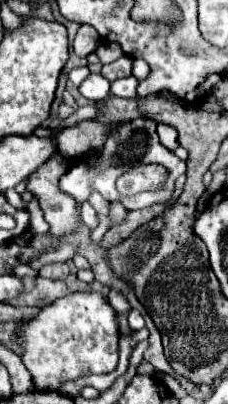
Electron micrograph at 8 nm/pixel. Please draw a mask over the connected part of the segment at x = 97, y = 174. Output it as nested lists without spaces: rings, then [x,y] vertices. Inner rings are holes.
[[[136,118],[120,128],[114,130],[114,134],[108,136],[106,144],[102,146],[102,150],[98,152],[100,154],[100,164],[96,168],[88,168],[84,162],[78,162],[78,164],[72,164],[68,168],[68,172],[60,178],[60,188],[70,194],[76,202],[84,202],[88,200],[88,194],[90,190],[98,190],[106,200],[120,200],[128,210],[138,210],[138,208],[148,208],[148,206],[154,206],[154,204],[168,204],[172,200],[172,194],[174,194],[174,182],[180,174],[186,172],[186,164],[184,160],[180,160],[174,152],[170,152],[168,148],[164,148],[158,140],[158,134],[156,134],[156,122],[148,120],[148,118]],[[150,162],[156,162],[156,164],[162,164],[168,168],[170,176],[168,176],[168,182],[166,186],[160,190],[160,192],[140,192],[136,196],[120,196],[118,190],[116,190],[116,180],[118,176],[122,176],[126,170],[134,168],[134,166],[140,166],[140,164],[150,164]]]

